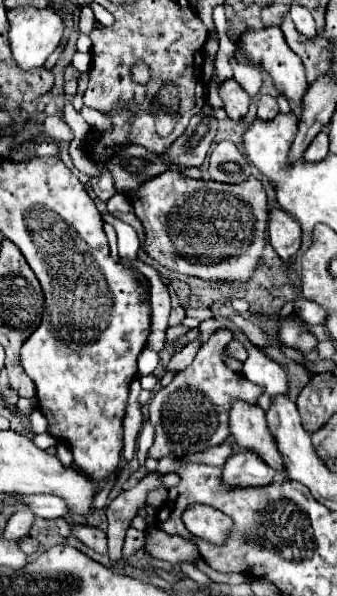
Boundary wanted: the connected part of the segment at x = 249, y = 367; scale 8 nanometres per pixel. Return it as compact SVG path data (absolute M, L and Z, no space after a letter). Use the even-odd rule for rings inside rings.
M219 316L218 319L232 331L234 338L241 342L246 351L248 359L244 361L244 377L250 379L252 383L262 387L262 395L258 397L260 401L270 401L276 393L286 393L288 391L288 381L284 369L274 363L270 357L266 357L256 345L252 345L246 335L238 329L228 318Z

